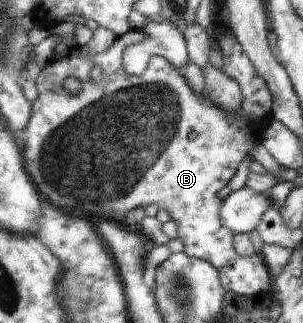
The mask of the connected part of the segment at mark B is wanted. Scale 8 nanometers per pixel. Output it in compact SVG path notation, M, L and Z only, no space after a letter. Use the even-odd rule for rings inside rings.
M215 26L212 29L214 30L214 40L217 41L218 46L217 48L220 49L220 52L222 52L223 56L223 66L221 67L221 71L228 76L228 78L234 79L240 87L241 93L243 94L243 101L242 104L240 105L240 110L239 113L237 114L237 118L235 117L235 114L232 111L227 111L226 109L223 109L220 105L217 105L210 97L206 97L206 94L200 95L196 94L196 92L192 92L192 88L186 84L186 80L182 78L182 74L178 72L178 67L175 67L171 62L168 62L165 58L162 57L154 57L152 60L149 60L149 65L145 68L145 71L140 75L129 75L126 71L126 67L123 65L123 54L124 54L124 49L126 47L130 47L132 45L138 44L141 40L144 40L145 37L145 32L142 29L130 29L126 34L123 34L122 36L117 37L117 39L114 41L114 44L108 48L108 50L104 50L104 52L98 53L98 54L88 54L88 53L82 53L80 52L80 46L76 46L72 49L69 50L69 53L67 54L66 57L60 57L59 59L54 59L52 62L45 64L42 67L42 70L39 74L39 76L36 79L36 86L38 90L38 97L34 100L35 102L35 108L33 111L35 112L35 116L31 118L27 128L24 130L22 133L26 133L28 136L28 140L26 140L26 147L24 147L24 154L25 154L25 161L24 161L24 166L28 170L29 174L31 175L31 178L35 180L36 184L39 186L39 189L41 190L41 194L43 194L44 198L46 198L46 201L50 201L52 204L56 202L56 206L64 206L64 210L72 210L74 214L80 214L80 216L96 216L96 218L110 218L110 220L116 220L118 222L124 222L130 221L130 217L133 214L133 210L136 210L136 207L138 206L143 206L144 208L148 206L149 204L157 204L161 209L167 210L170 213L170 216L172 219L176 220L176 222L179 224L179 237L181 241L184 241L185 247L183 248L184 252L187 255L191 255L192 257L196 257L199 259L204 259L205 261L208 261L211 263L213 267L216 267L216 270L220 271L220 278L223 280L223 286L224 288L228 290L232 290L232 292L236 292L236 294L241 294L242 296L245 297L254 297L258 296L259 293L266 293L270 290L272 290L273 286L273 280L271 278L271 273L270 270L268 270L268 266L266 265L266 261L262 256L260 255L259 252L255 252L254 254L251 254L250 256L243 257L242 255L238 254L235 250L235 234L237 233L236 231L232 231L228 228L228 226L224 226L224 222L221 221L221 206L224 204L224 190L228 190L228 186L232 186L232 182L236 182L236 174L240 174L240 166L244 166L244 162L248 162L248 158L252 159L252 141L257 140L258 138L262 138L264 130L268 128L268 124L274 120L274 114L272 110L273 106L273 96L271 94L271 89L267 85L267 81L264 77L260 76L258 73L258 70L256 70L256 66L254 63L247 57L246 51L243 49L241 46L240 42L238 39L234 36L228 36L228 34L232 34L232 32L228 31L228 33L224 29L220 29L219 31L217 30L217 27L222 27L222 26ZM94 65L98 65L101 67L102 72L103 72L103 80L96 82L95 80L92 80L90 78L90 71L91 68ZM67 78L75 78L76 80L79 80L81 83L81 89L74 94L70 94L68 91L64 90L62 88L64 81Z

